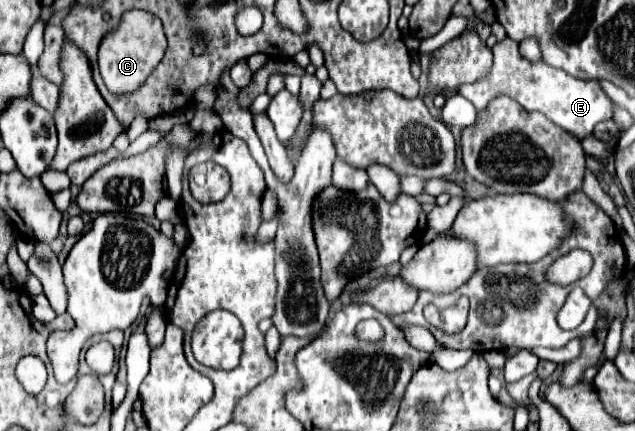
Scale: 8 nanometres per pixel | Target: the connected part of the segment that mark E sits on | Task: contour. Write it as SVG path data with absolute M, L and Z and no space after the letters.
M508 37L504 41L500 41L498 45L494 45L492 53L494 53L494 65L492 65L490 77L486 81L478 81L474 85L460 85L460 89L458 89L458 93L464 99L468 99L476 109L484 109L492 97L504 93L504 95L510 95L512 99L516 99L524 109L544 113L552 123L556 123L558 127L562 127L568 133L574 133L578 139L592 135L592 129L596 123L612 119L612 115L614 115L612 101L602 91L598 81L576 79L560 69L550 69L548 65L544 65L544 61L538 61L532 65L520 55L518 43Z

